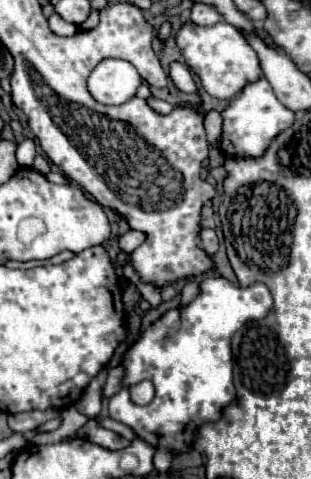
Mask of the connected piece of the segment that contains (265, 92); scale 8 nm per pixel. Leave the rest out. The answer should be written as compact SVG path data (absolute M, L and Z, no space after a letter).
M259 78L257 82L247 84L241 94L237 94L227 108L221 112L223 116L223 134L219 138L219 150L225 158L259 158L265 154L269 144L277 134L287 130L295 116L287 110L273 94L269 82Z

